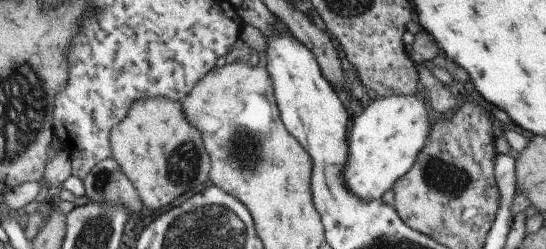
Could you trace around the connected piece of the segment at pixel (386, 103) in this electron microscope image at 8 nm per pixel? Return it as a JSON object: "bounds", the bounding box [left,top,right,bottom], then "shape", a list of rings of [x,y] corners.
{"bounds":[344,96,431,200],"shape":[[[387,96],[375,99],[362,114],[352,118],[347,132],[348,161],[344,165],[348,191],[360,199],[375,200],[409,172],[431,130],[427,105],[421,96]]]}

